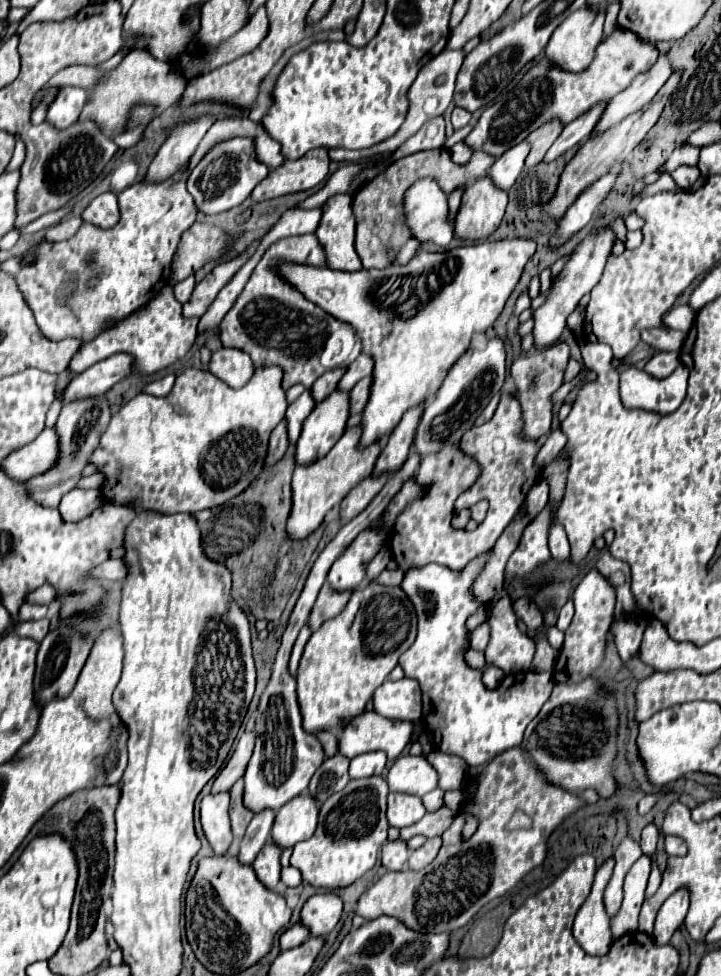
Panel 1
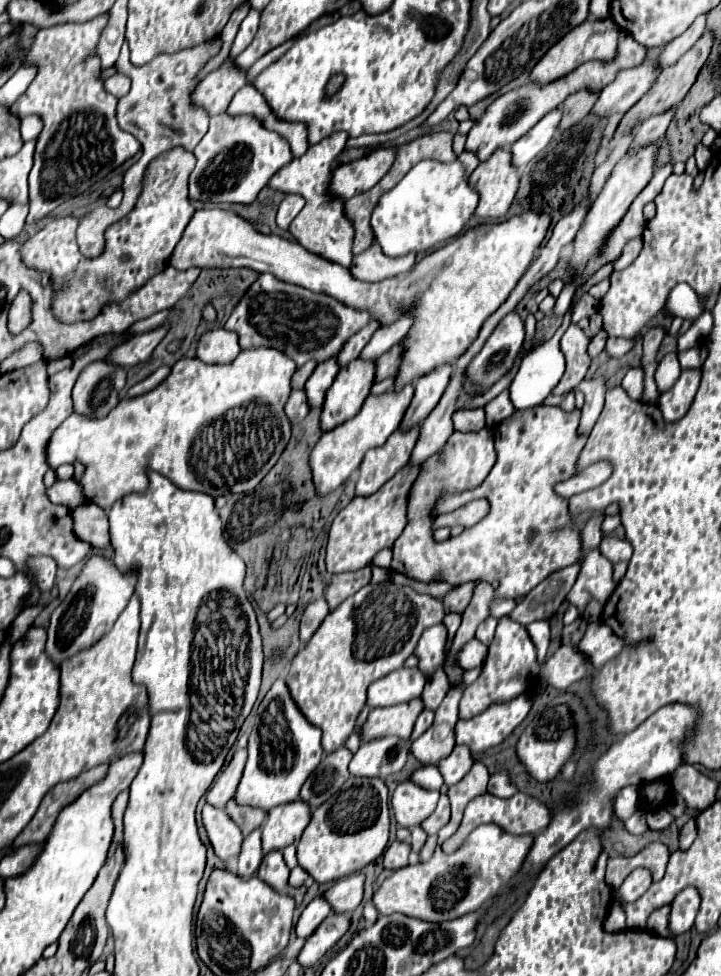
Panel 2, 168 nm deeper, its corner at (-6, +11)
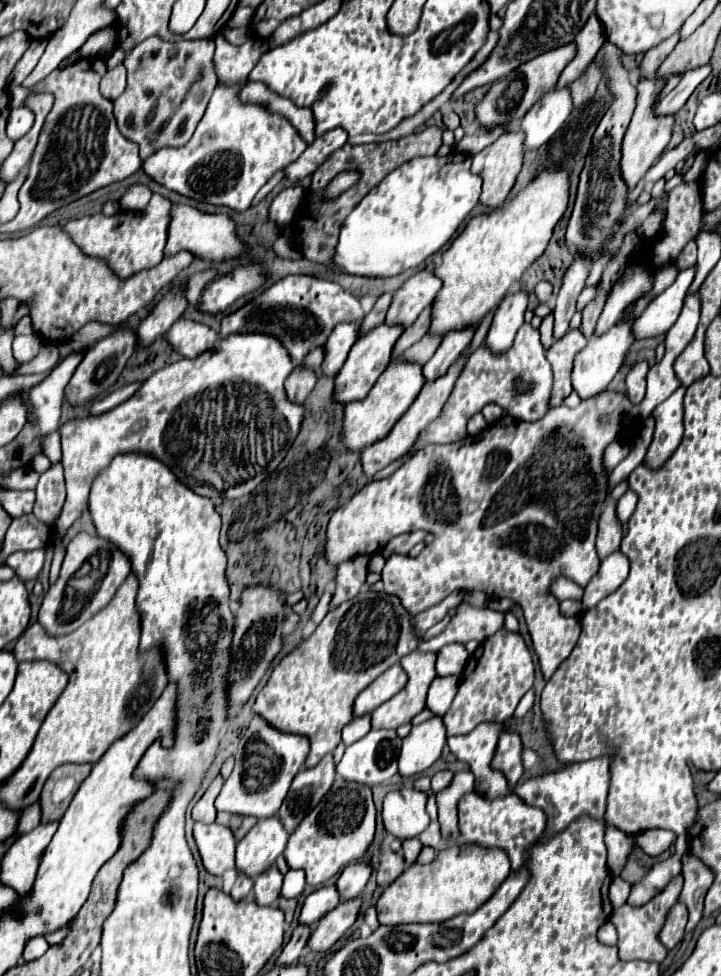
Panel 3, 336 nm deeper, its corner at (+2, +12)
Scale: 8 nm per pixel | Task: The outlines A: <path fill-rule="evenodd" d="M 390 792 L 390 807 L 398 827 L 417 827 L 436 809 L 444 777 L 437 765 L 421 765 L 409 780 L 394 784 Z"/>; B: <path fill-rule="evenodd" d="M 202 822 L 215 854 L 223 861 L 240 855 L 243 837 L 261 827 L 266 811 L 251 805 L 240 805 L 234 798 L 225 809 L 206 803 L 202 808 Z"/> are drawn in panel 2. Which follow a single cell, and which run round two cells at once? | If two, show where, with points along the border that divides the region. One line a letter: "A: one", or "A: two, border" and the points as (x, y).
A: two, border (409, 780), (427, 789), (440, 791)
B: two, border (225, 809), (227, 815), (243, 836)

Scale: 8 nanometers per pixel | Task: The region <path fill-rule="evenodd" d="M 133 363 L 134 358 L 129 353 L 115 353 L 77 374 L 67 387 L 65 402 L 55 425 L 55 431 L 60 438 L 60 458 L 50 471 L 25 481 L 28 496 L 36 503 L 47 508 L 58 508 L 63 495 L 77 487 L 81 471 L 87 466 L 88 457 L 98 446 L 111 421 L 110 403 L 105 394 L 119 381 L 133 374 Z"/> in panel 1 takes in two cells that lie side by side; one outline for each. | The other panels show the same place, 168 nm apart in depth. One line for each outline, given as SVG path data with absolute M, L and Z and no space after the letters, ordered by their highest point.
M115 353L77 374L67 387L64 401L105 395L119 381L133 374L134 358L129 353Z
M87 396L64 402L55 431L60 438L60 458L57 464L43 475L25 481L28 496L47 508L58 508L63 495L77 487L81 471L87 466L88 457L98 446L111 421L111 408L107 396Z

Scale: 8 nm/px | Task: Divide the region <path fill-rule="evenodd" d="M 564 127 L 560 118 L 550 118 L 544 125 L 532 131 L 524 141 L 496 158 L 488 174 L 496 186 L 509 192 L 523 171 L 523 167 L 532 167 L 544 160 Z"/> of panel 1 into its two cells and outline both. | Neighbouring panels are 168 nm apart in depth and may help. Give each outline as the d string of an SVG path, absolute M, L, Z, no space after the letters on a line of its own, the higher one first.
M550 118L544 125L540 125L532 131L525 139L531 144L530 154L526 158L525 166L532 167L541 163L564 127L565 125L561 123L560 118Z
M524 140L496 158L488 175L498 188L509 192L509 189L514 186L520 176L520 172L523 171L530 150L531 144Z

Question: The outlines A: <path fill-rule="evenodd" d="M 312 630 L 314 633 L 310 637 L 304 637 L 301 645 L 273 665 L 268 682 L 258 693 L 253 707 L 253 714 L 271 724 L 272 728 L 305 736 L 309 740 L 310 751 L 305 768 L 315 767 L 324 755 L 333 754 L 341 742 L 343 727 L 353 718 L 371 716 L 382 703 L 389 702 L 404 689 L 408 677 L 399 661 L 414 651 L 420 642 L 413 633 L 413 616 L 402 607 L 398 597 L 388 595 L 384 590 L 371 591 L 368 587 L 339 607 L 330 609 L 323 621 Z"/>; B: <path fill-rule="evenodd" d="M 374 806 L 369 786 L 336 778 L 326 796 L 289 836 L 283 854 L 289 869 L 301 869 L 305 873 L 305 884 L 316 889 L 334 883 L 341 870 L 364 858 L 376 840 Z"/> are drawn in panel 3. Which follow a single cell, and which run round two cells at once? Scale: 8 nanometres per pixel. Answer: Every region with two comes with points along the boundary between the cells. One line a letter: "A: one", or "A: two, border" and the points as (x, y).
A: two, border (398, 663), (396, 662), (384, 670), (355, 698), (352, 706), (353, 717)
B: one

